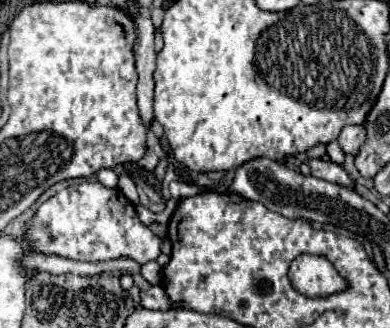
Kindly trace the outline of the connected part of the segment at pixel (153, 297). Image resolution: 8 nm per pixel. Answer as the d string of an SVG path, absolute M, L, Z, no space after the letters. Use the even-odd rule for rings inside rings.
M150 286L148 290L140 290L140 306L146 310L170 310L172 304L164 294L162 286Z

